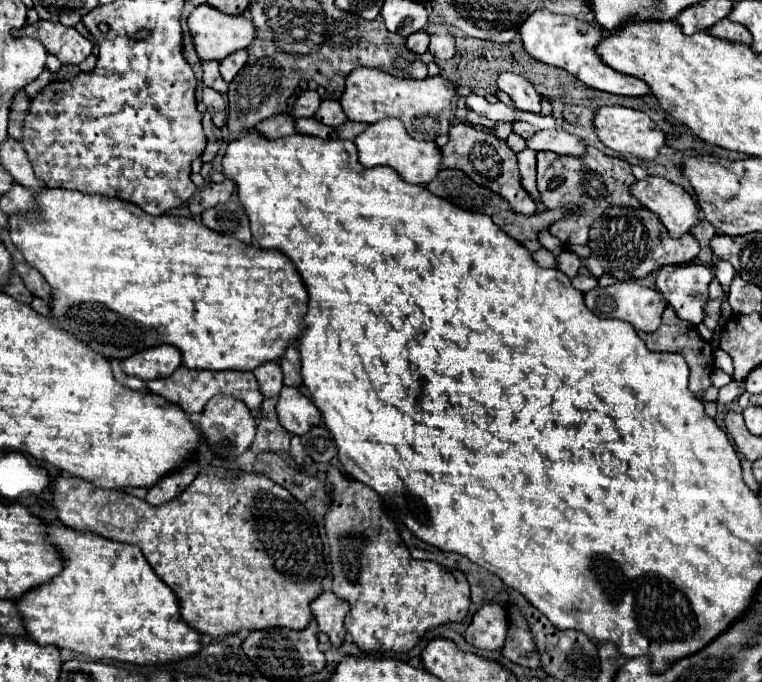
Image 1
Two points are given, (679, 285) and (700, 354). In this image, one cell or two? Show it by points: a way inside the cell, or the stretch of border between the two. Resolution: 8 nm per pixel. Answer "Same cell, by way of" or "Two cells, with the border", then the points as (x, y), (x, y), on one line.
Two cells, with the border (669, 305), (671, 305), (675, 309), (677, 316), (681, 318), (681, 320), (686, 320), (687, 322), (696, 325)

